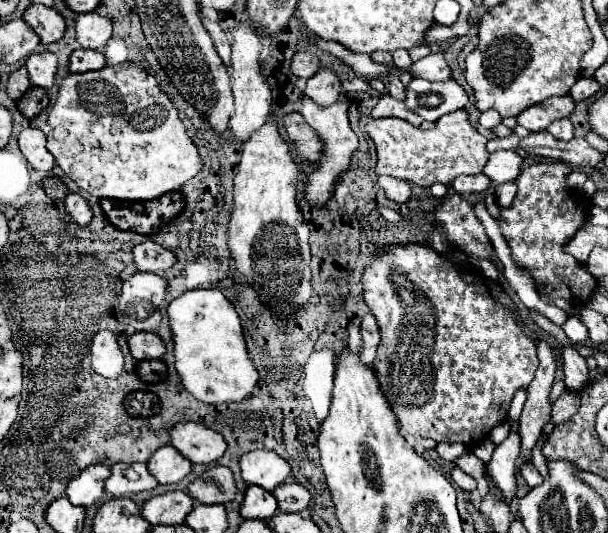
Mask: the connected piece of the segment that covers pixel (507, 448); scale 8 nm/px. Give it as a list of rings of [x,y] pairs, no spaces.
[[[509,418],[507,422],[509,422],[509,436],[505,442],[501,442],[495,448],[487,468],[497,488],[503,492],[503,498],[511,502],[517,488],[515,470],[517,470],[517,458],[519,458],[519,422],[513,422]]]

